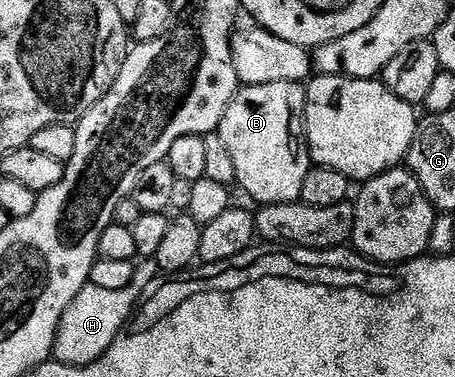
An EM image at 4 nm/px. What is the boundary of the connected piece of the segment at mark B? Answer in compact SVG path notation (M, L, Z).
M267 82L242 87L221 119L219 129L224 144L235 162L237 184L258 205L296 204L301 199L303 178L311 167L305 139L305 88L298 82Z

